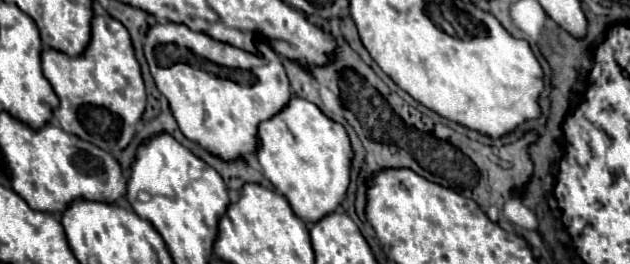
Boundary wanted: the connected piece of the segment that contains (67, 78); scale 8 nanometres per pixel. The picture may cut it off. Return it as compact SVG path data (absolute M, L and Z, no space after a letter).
M93 17L93 37L89 47L79 57L67 57L55 49L41 55L43 75L53 85L61 105L55 109L55 119L61 129L99 145L111 155L119 155L135 137L137 123L145 113L147 95L141 77L141 67L135 59L131 37L113 17Z

